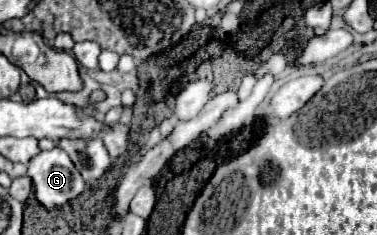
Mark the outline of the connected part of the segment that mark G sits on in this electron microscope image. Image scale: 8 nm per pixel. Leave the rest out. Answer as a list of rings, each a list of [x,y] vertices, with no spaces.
[[[61,148],[37,154],[29,162],[29,176],[33,178],[35,196],[45,208],[67,204],[87,186],[67,152]]]

